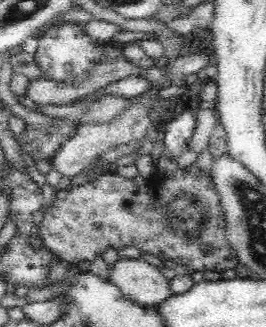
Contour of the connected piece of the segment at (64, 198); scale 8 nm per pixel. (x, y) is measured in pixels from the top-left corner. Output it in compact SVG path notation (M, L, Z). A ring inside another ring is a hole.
M196 162L184 174L178 172L176 182L172 182L172 186L170 186L170 180L162 180L162 178L154 180L154 177L151 177L146 186L142 178L136 177L132 182L112 172L104 173L93 182L85 182L75 188L56 190L55 201L46 206L39 234L43 245L70 265L77 265L78 262L92 262L101 257L108 248L136 246L141 253L148 252L164 262L173 260L177 265L187 266L190 274L195 272L221 274L235 269L239 262L226 236L226 219L218 191L212 188L210 181L211 176L208 176L208 173L204 174Z

